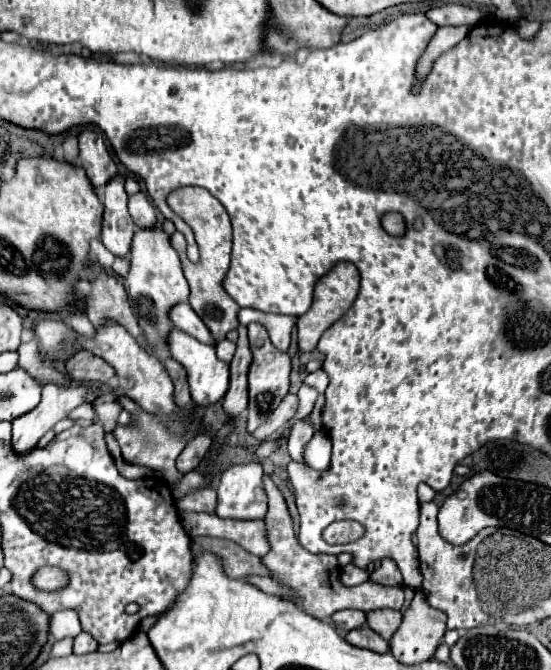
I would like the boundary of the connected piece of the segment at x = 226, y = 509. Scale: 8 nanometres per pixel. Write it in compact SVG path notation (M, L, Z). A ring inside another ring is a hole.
M258 463L230 465L216 487L218 517L258 519L268 511L268 497L262 485L262 467Z

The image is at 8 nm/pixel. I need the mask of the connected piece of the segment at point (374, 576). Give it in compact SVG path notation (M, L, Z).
M382 559L382 567L372 571L368 581L376 581L378 585L402 585L402 573L398 571L396 563L392 559Z

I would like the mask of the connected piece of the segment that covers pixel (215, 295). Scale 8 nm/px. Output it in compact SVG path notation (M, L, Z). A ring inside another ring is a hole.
M180 187L180 189L172 191L168 195L168 205L180 217L184 217L184 221L194 229L196 241L198 241L198 247L200 247L200 263L192 263L186 257L186 239L184 239L184 235L180 235L180 233L172 235L172 245L180 253L184 275L186 275L186 279L190 283L188 303L198 313L198 317L206 323L212 337L216 341L222 341L228 331L238 327L236 315L240 311L238 303L222 287L222 279L224 279L224 273L228 271L230 251L232 251L232 224L230 217L226 213L226 209L220 205L220 201L214 199L202 187Z

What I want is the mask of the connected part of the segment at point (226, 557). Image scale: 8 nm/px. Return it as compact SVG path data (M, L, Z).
M208 535L192 537L192 551L194 553L198 553L198 551L212 551L212 553L220 555L222 561L224 561L226 575L230 575L230 577L240 577L240 579L246 579L250 575L272 577L270 569L266 569L266 565L262 563L260 557L244 551L234 541L208 537Z

